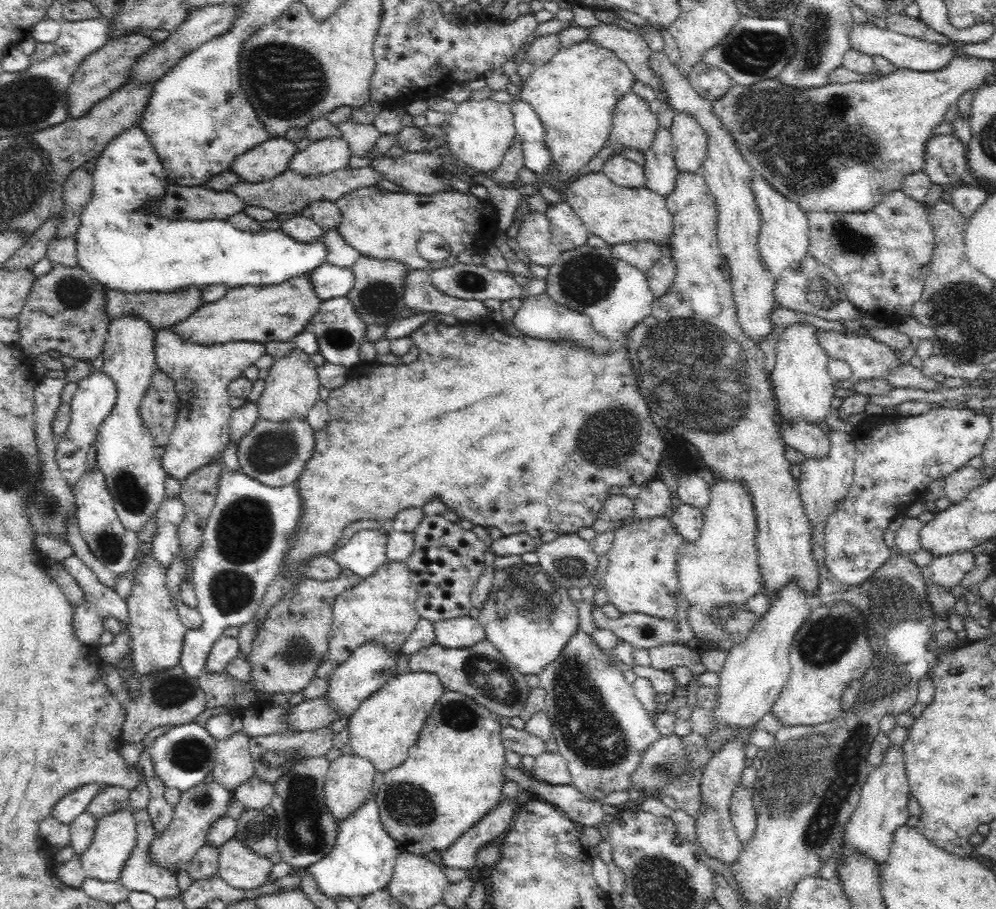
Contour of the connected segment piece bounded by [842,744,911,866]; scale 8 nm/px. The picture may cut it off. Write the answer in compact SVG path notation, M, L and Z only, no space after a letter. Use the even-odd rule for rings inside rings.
M890 744L886 756L878 768L871 769L860 792L856 810L852 812L844 827L842 848L859 850L864 856L882 865L889 857L895 830L906 825L909 817L907 804L911 796L907 776L905 775L904 757L901 748Z

